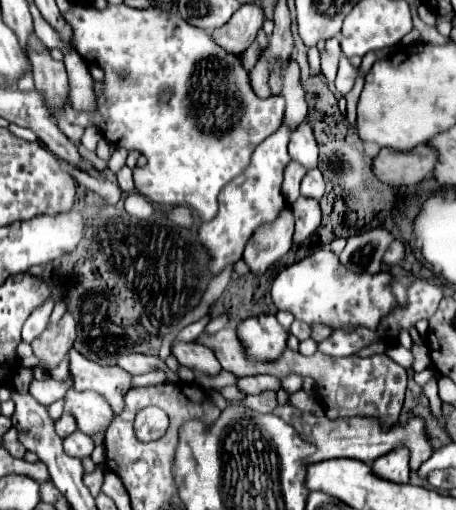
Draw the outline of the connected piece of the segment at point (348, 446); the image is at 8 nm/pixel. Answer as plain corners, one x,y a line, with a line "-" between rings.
292,404
278,406
274,410
274,414
278,414
284,422
290,422
298,430
298,434
302,434
302,438
306,438
308,442
314,442
318,446
318,452
314,454
314,458
310,458
310,464
322,462
322,460
334,460
334,458
354,458
354,460
372,464
376,458
400,448
400,446
406,446
410,450
410,468
416,472
418,466
432,456
432,442
430,442
426,424
420,416
410,418
404,426
396,424
396,426
384,428
378,418
360,418
360,416
354,418
352,416
352,418
334,418
332,420
328,416
316,416
312,412
298,410

